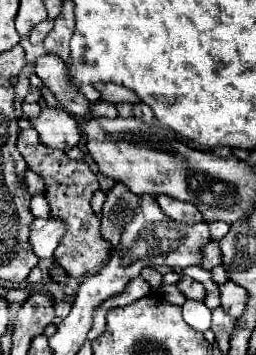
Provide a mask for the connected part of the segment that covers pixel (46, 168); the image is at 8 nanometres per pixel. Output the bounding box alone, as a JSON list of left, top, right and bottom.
[18,128,112,276]

